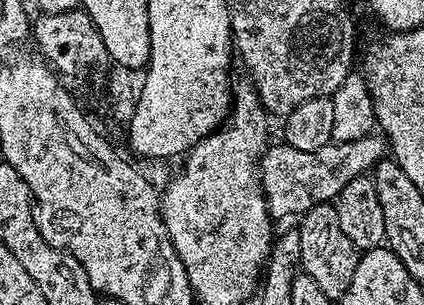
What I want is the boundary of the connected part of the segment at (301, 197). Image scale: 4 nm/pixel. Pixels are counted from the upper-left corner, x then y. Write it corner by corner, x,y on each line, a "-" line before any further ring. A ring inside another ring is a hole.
372,133
355,141
330,143
312,152
287,145
288,218
301,217
313,205
336,200
344,185
353,178
370,172
380,160
386,158
388,149
386,138
379,133

